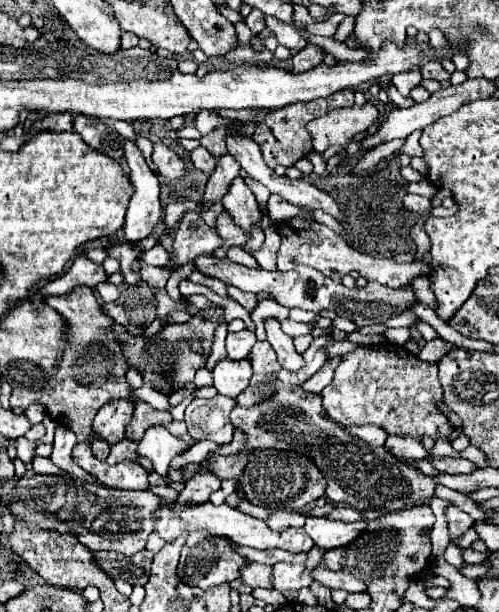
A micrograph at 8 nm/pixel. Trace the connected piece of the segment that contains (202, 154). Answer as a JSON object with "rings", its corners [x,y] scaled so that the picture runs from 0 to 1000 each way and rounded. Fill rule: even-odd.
{"rings":[[[397,240],[397,243],[389,243],[389,247],[381,250],[381,263],[389,266],[389,273],[393,273],[393,276],[409,279],[413,286],[429,283],[429,276],[433,276],[433,266],[437,266],[437,260],[433,260],[433,257],[425,257],[421,250],[413,250],[413,243],[409,243],[409,240]]]}

